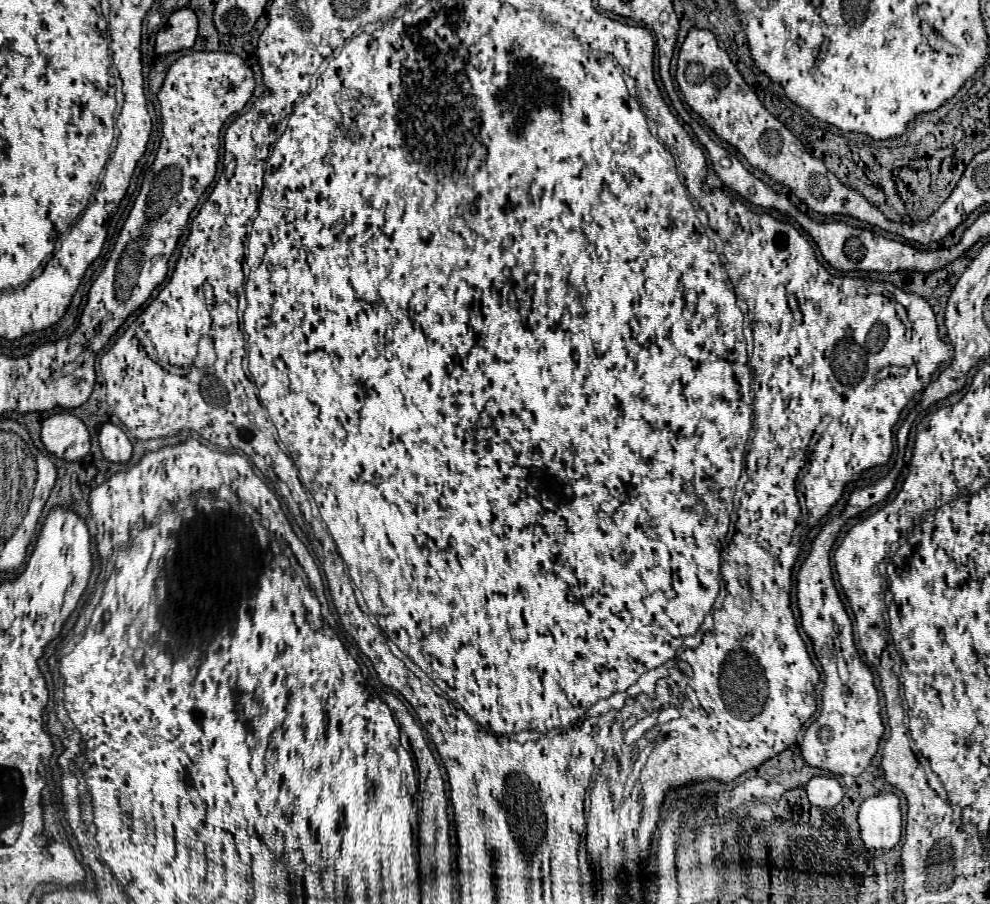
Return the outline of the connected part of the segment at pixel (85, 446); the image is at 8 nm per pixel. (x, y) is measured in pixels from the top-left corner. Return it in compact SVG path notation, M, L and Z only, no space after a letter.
M67 411L55 413L41 423L41 441L49 453L65 461L83 459L91 447L91 437L83 421Z

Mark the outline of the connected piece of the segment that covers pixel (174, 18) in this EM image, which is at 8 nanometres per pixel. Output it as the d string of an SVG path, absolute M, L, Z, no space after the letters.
M179 9L167 19L167 25L157 33L155 51L167 55L181 49L191 49L195 39L197 39L195 13L191 9Z

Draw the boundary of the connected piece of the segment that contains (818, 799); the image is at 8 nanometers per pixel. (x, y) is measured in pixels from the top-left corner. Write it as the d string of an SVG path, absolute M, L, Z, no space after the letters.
M817 775L809 779L809 783L805 785L805 791L811 805L821 809L835 807L843 799L843 787L835 777L827 777L827 775Z

